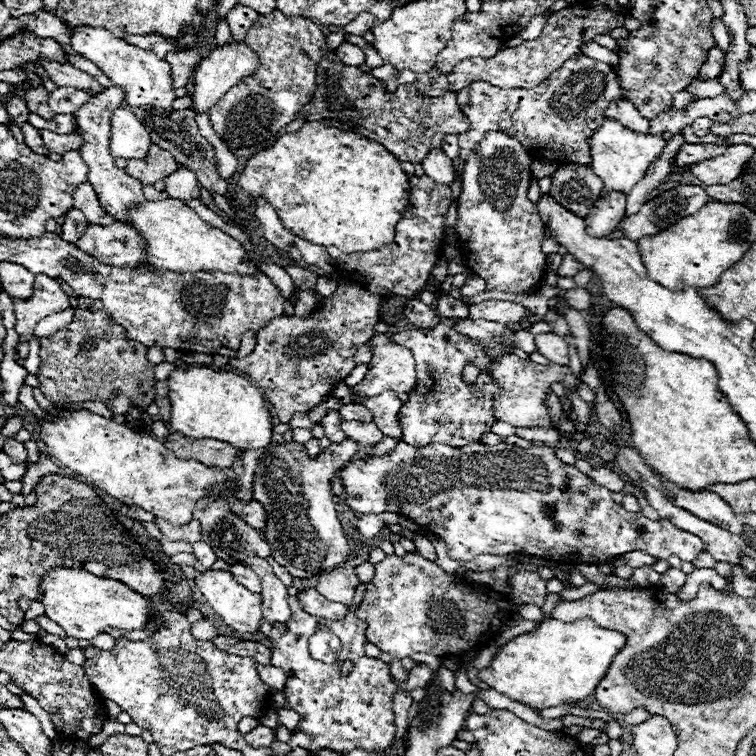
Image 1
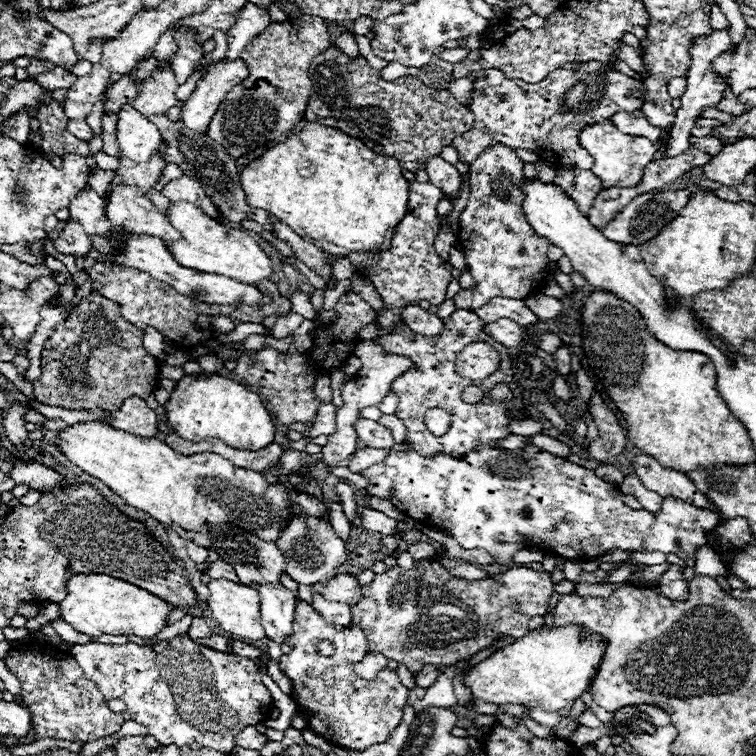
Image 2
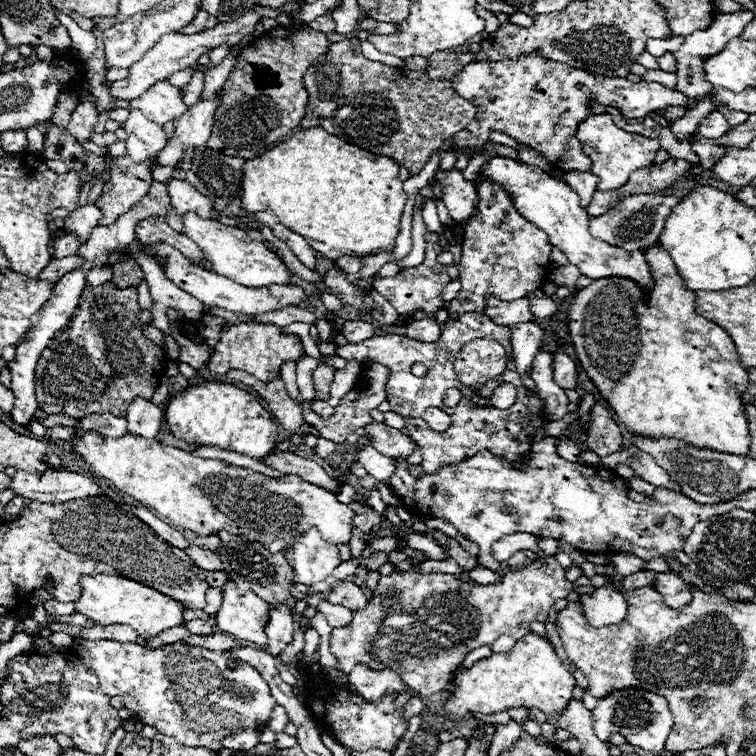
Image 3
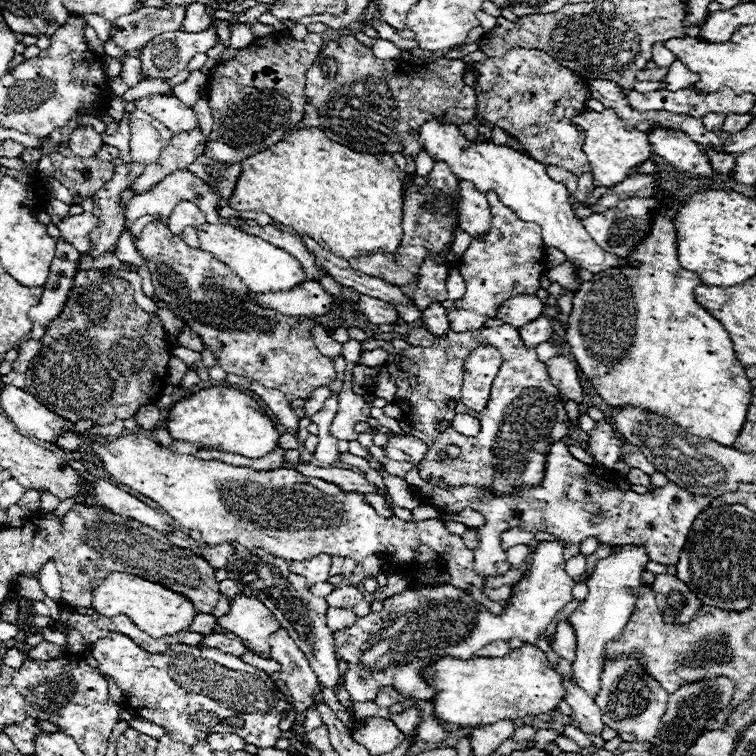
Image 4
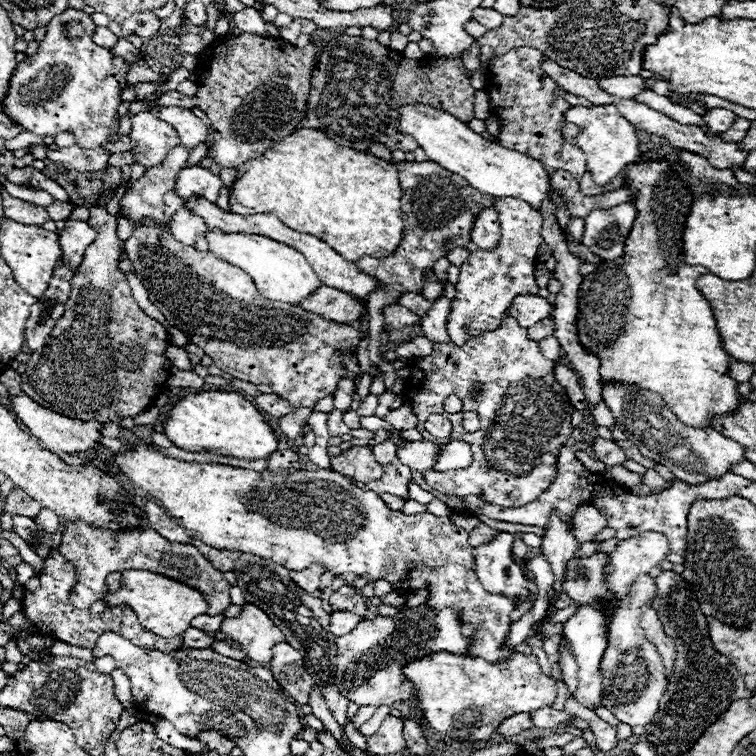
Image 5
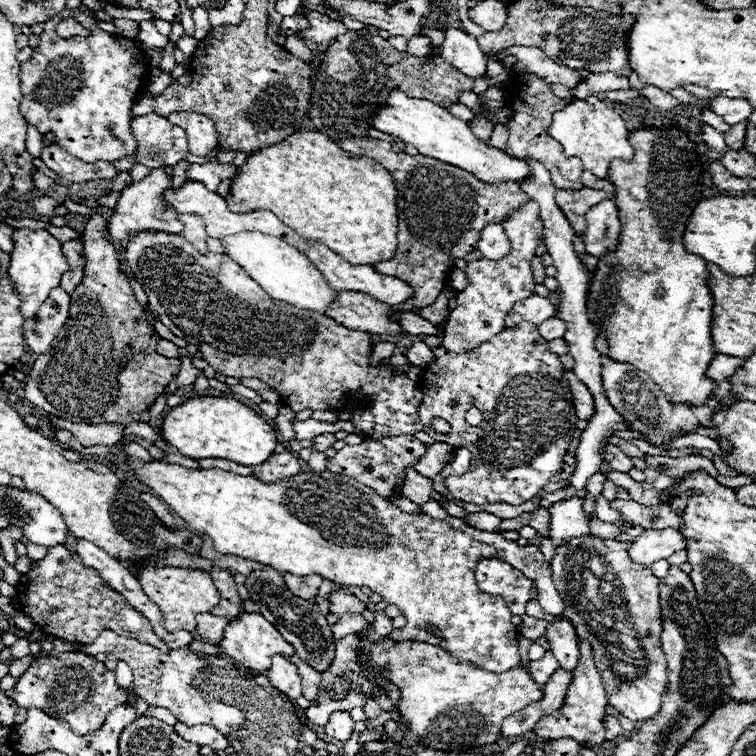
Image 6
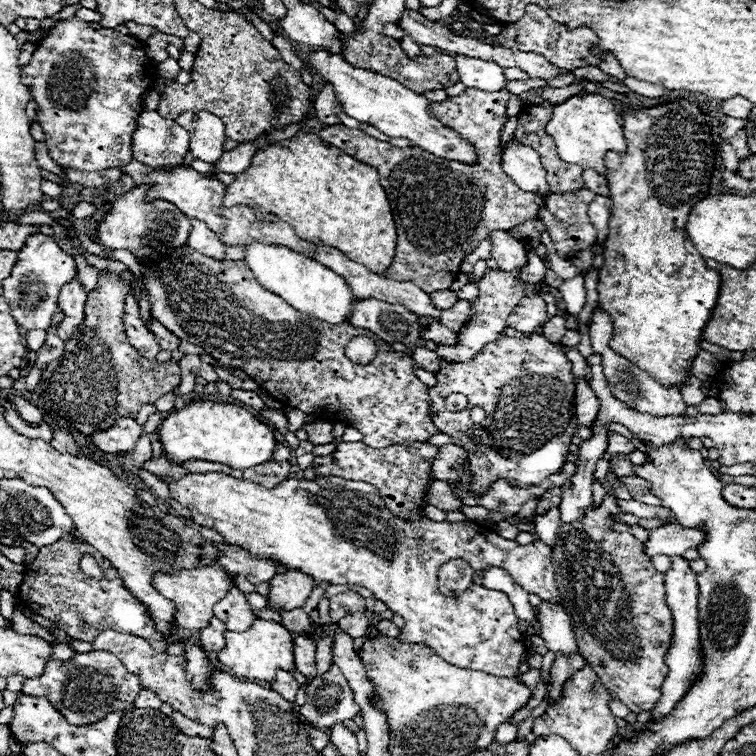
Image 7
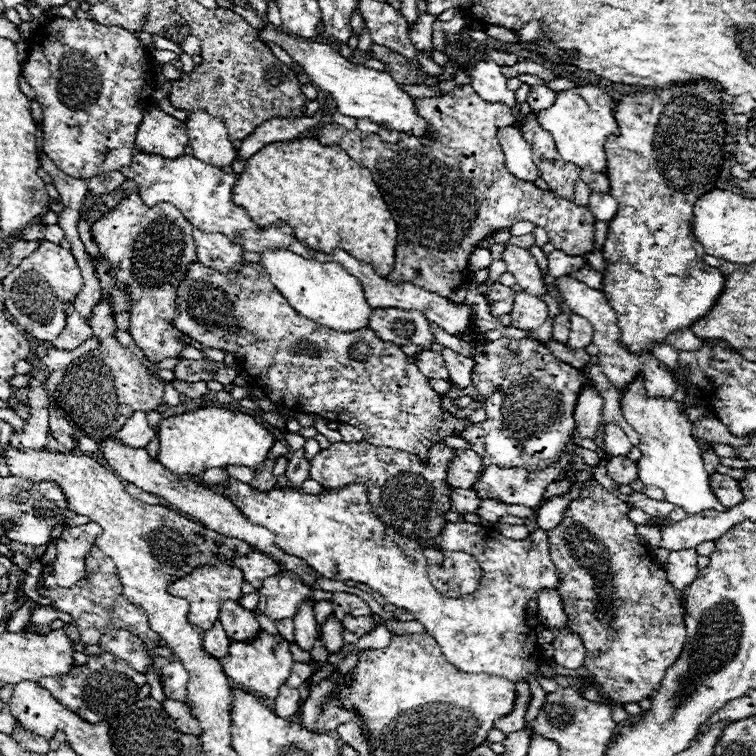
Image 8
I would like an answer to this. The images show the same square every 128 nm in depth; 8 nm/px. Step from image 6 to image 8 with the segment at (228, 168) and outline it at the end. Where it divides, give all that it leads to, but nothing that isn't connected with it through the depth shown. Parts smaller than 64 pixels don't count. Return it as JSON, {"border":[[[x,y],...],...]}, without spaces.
{"border":[[[318,110],[312,118],[298,118],[298,120],[284,120],[284,118],[276,118],[276,120],[268,120],[264,124],[260,124],[260,128],[256,128],[256,132],[252,132],[252,136],[242,140],[242,146],[236,150],[236,158],[238,160],[248,160],[250,156],[254,156],[258,150],[262,150],[264,146],[272,144],[272,142],[284,142],[284,140],[294,140],[298,136],[302,136],[308,128],[316,126],[322,120],[324,112]]]}

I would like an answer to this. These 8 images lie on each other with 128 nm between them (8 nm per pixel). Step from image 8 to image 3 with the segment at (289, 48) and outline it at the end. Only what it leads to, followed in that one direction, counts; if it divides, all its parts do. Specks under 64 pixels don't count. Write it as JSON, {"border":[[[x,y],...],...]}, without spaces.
{"border":[[[492,158],[482,166],[480,172],[482,172],[482,176],[496,180],[498,184],[504,184],[504,188],[508,188],[508,192],[512,192],[516,210],[528,222],[532,222],[540,230],[544,230],[548,234],[550,244],[558,246],[568,256],[568,262],[578,266],[578,270],[584,276],[588,276],[592,280],[612,278],[612,276],[628,278],[628,280],[636,282],[642,290],[646,290],[646,292],[652,290],[652,272],[650,272],[650,266],[648,266],[642,250],[626,252],[624,248],[616,248],[604,240],[594,238],[588,232],[588,224],[590,224],[588,212],[580,206],[576,192],[572,192],[572,188],[568,188],[568,184],[548,176],[546,172],[542,172],[536,166],[514,162],[508,158]]]}

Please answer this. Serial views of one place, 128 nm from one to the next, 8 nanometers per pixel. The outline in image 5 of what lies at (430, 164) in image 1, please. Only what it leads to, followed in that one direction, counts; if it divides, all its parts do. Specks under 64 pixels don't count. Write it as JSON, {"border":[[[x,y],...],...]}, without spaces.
{"border":[[[484,208],[478,212],[474,226],[472,226],[472,242],[482,248],[496,248],[496,242],[500,240],[500,224],[498,214],[494,208]]]}

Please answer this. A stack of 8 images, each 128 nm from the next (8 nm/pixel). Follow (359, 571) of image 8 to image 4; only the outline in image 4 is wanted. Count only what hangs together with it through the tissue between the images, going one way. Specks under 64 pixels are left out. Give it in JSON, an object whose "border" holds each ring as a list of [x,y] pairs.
{"border":[[[128,434],[120,436],[114,442],[92,442],[90,448],[100,456],[102,468],[118,482],[126,484],[128,488],[144,494],[146,498],[154,500],[170,518],[174,518],[184,530],[198,530],[202,534],[202,540],[208,546],[220,544],[220,542],[240,542],[248,548],[264,548],[268,554],[282,558],[286,562],[292,560],[310,560],[314,554],[326,552],[330,556],[350,556],[358,564],[368,554],[384,554],[392,564],[402,568],[414,568],[414,556],[416,548],[422,544],[428,544],[436,552],[436,562],[450,572],[450,584],[458,586],[476,598],[476,602],[490,608],[490,612],[498,614],[502,610],[500,602],[492,602],[482,594],[482,578],[474,570],[474,552],[468,550],[460,536],[450,534],[444,524],[436,518],[424,520],[424,522],[404,522],[396,516],[392,518],[380,518],[372,506],[368,506],[362,500],[360,492],[344,492],[336,488],[334,484],[328,484],[324,480],[308,480],[306,476],[300,476],[300,472],[292,472],[288,468],[278,470],[254,470],[244,466],[230,466],[220,460],[200,460],[196,456],[176,454],[154,440],[150,440],[144,434]]]}

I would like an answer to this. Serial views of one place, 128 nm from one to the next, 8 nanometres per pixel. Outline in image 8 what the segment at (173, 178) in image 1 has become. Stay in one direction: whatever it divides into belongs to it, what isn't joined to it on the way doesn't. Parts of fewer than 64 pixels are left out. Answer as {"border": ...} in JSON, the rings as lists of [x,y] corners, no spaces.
{"border":[[[194,228],[194,246],[198,260],[202,264],[208,264],[210,268],[216,268],[218,272],[236,270],[242,260],[242,248],[238,244],[232,244],[224,234],[208,234],[198,228]]]}

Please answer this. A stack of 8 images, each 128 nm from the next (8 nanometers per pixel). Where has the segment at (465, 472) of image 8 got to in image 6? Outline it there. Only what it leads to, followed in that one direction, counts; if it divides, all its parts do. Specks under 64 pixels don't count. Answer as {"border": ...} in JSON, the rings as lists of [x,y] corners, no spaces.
{"border":[[[434,442],[434,444],[426,446],[426,452],[418,460],[414,470],[420,472],[422,476],[434,478],[444,468],[444,464],[450,462],[450,458],[454,458],[454,448],[444,444],[444,442]]]}

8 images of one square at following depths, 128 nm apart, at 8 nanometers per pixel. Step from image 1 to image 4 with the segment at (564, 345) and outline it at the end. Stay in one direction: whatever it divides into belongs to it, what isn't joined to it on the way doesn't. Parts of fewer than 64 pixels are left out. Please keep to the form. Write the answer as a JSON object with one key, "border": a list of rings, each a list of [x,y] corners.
{"border":[[[558,354],[546,362],[546,368],[548,368],[548,376],[552,384],[556,384],[556,388],[562,394],[566,394],[574,402],[582,402],[584,394],[582,394],[582,386],[578,378],[578,368],[570,358]]]}

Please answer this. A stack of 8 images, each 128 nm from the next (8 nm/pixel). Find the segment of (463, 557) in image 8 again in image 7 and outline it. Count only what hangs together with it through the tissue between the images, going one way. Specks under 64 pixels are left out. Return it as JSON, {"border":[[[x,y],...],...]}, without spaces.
{"border":[[[450,560],[440,568],[438,584],[446,596],[460,596],[460,592],[464,592],[472,584],[474,576],[476,572],[468,564],[464,564],[464,560]]]}

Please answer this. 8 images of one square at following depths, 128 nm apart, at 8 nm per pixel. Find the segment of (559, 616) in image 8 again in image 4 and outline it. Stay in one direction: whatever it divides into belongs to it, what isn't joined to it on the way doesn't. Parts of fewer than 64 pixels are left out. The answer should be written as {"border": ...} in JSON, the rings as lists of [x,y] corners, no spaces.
{"border":[[[564,678],[564,688],[566,688],[566,704],[572,708],[572,716],[570,716],[570,724],[580,728],[582,732],[586,732],[596,748],[604,748],[604,740],[600,738],[600,732],[604,728],[602,724],[602,714],[600,708],[594,704],[594,700],[576,684],[568,682]]]}

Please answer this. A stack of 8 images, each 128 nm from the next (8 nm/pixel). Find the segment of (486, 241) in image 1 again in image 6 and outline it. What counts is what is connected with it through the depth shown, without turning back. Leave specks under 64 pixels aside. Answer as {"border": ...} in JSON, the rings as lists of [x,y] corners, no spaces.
{"border":[[[528,200],[528,204],[518,206],[508,220],[502,224],[504,232],[510,242],[510,254],[500,260],[474,260],[468,262],[464,268],[464,274],[468,278],[468,286],[460,292],[456,292],[456,308],[452,310],[446,326],[444,326],[444,342],[442,346],[450,352],[468,352],[484,342],[488,342],[492,336],[504,328],[504,316],[510,312],[512,304],[516,300],[522,300],[524,296],[532,296],[536,282],[532,278],[530,262],[536,256],[536,248],[542,242],[542,222],[540,222],[540,210],[534,200]]]}

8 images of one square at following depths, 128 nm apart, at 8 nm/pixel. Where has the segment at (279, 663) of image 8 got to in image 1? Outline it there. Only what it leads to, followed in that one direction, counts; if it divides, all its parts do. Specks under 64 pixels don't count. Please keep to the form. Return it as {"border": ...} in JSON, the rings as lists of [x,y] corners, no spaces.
{"border":[[[206,570],[194,582],[200,588],[200,592],[204,594],[204,598],[208,600],[208,604],[214,608],[214,612],[218,616],[222,616],[222,620],[228,626],[232,626],[238,632],[256,632],[258,630],[260,620],[262,620],[262,596],[240,586],[236,582],[236,578],[232,576],[232,572],[228,572],[228,570]]]}

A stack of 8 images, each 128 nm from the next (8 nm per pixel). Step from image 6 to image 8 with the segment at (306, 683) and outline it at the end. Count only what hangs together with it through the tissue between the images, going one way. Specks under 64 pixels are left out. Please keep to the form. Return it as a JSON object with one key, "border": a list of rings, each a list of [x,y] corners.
{"border":[[[304,602],[300,606],[300,612],[296,612],[294,616],[294,644],[298,644],[304,652],[310,652],[316,640],[316,618],[312,612],[312,604],[314,602]]]}

